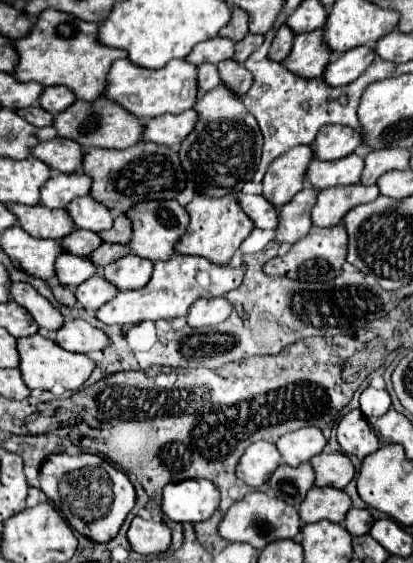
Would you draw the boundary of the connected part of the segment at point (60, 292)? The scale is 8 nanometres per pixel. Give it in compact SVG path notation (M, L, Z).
M54 284L52 292L54 292L56 300L60 300L62 304L66 304L66 306L78 306L78 300L76 300L76 296L74 296L74 292L70 288L66 288L62 284Z

